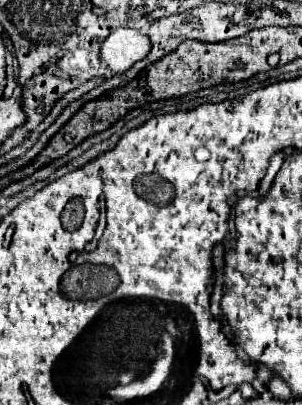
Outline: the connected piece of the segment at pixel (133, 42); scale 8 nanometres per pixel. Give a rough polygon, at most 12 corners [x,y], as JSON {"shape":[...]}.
{"shape":[[114,29],[100,47],[112,75],[124,75],[150,53],[138,29]]}

